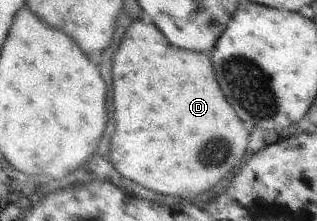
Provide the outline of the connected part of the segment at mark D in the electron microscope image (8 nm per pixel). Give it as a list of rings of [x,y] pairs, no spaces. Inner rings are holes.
[[[137,19],[125,31],[123,43],[117,49],[117,55],[113,57],[113,105],[115,105],[115,125],[117,125],[115,133],[113,133],[113,139],[111,139],[111,145],[109,145],[111,147],[113,165],[115,165],[115,169],[123,177],[127,177],[127,179],[131,179],[131,181],[135,181],[135,183],[139,183],[139,185],[155,191],[155,193],[171,195],[171,197],[179,197],[179,199],[191,201],[195,197],[195,193],[201,195],[201,193],[209,191],[213,185],[217,185],[235,165],[239,165],[239,161],[245,155],[249,132],[245,129],[245,125],[239,121],[239,117],[233,113],[231,104],[227,103],[227,99],[223,97],[223,91],[221,91],[219,83],[215,79],[215,73],[213,73],[211,59],[201,52],[187,51],[187,49],[179,49],[179,47],[171,45],[165,35],[153,23],[147,24]]]

